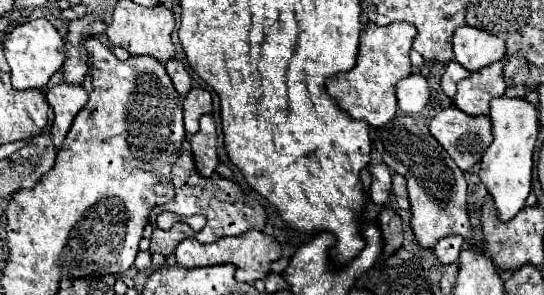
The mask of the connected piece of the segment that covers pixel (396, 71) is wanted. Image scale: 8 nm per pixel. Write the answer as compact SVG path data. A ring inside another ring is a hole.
M372 22L366 24L366 30L360 38L360 52L356 66L348 72L340 72L334 78L326 80L326 90L334 96L340 106L358 120L366 120L370 126L382 126L396 114L396 84L406 78L412 70L410 50L416 36L416 28L408 22L392 22L388 26L376 26Z

